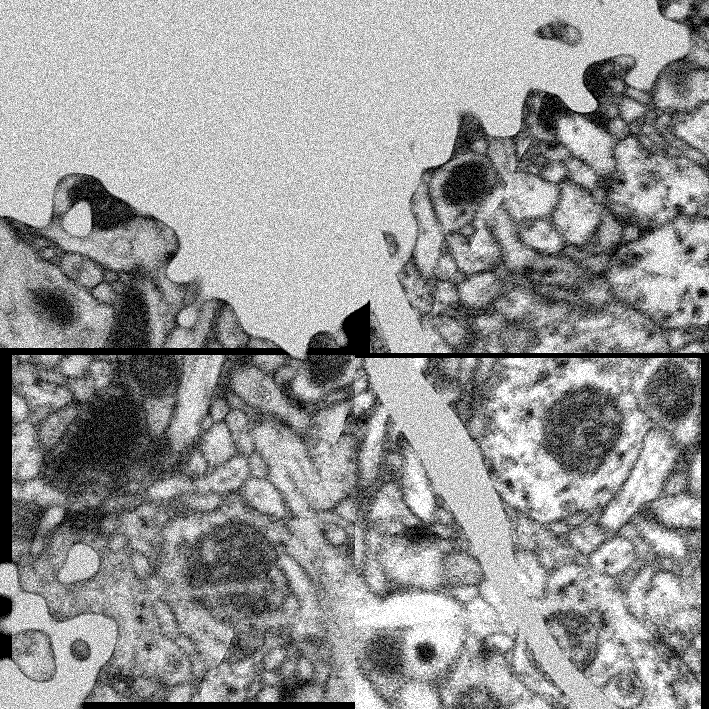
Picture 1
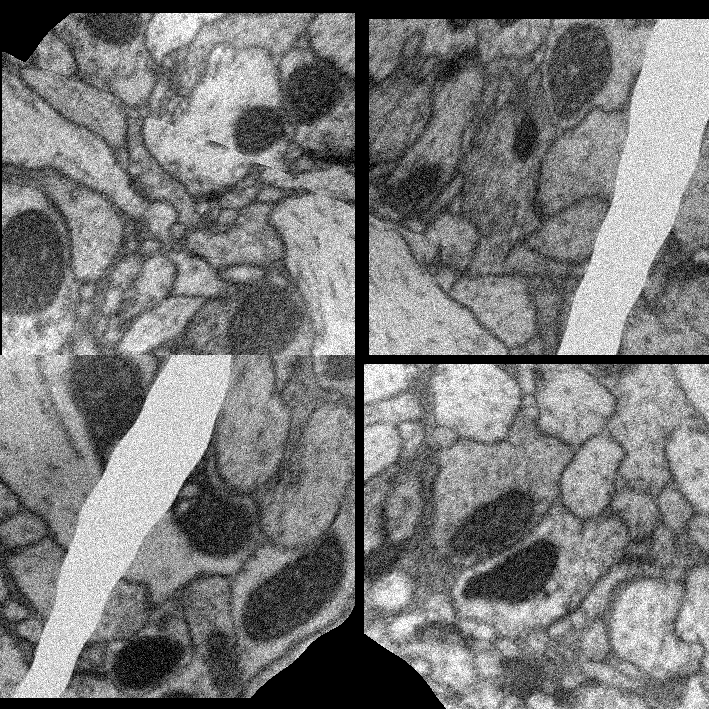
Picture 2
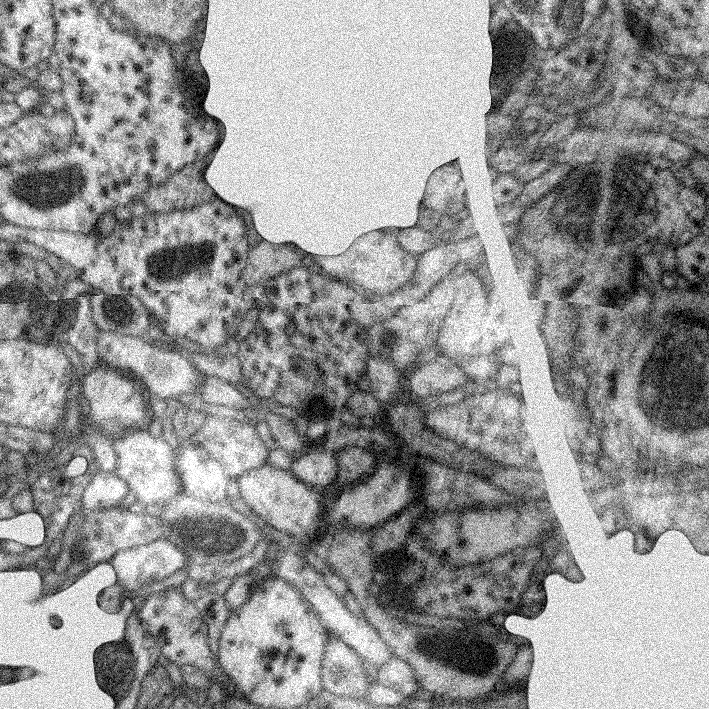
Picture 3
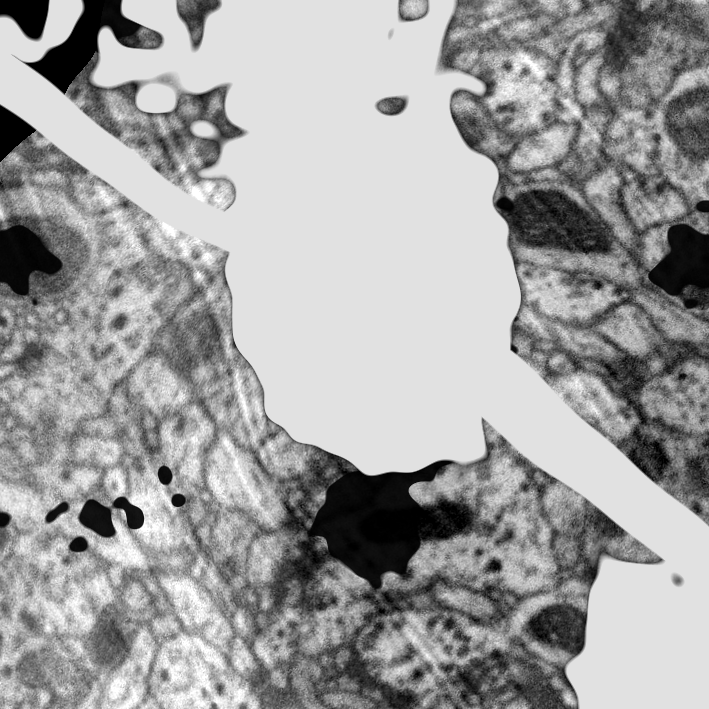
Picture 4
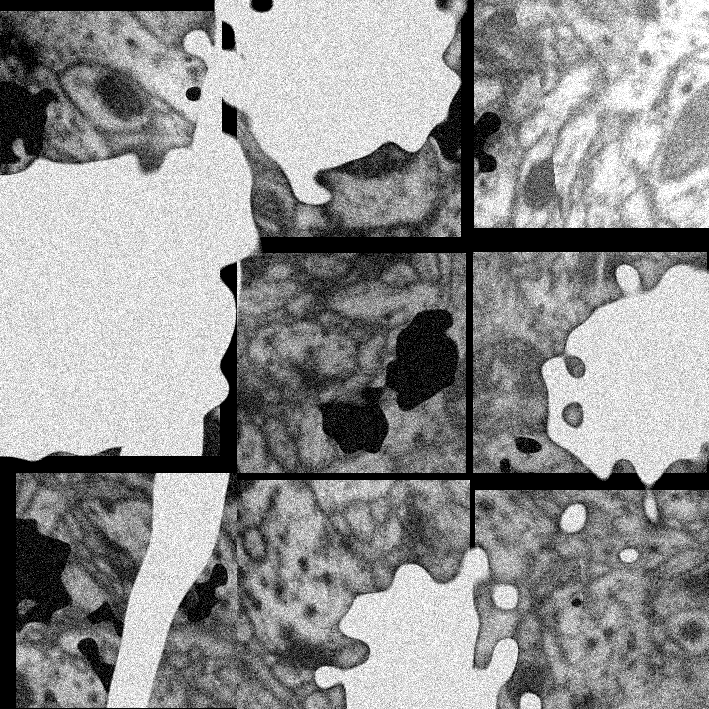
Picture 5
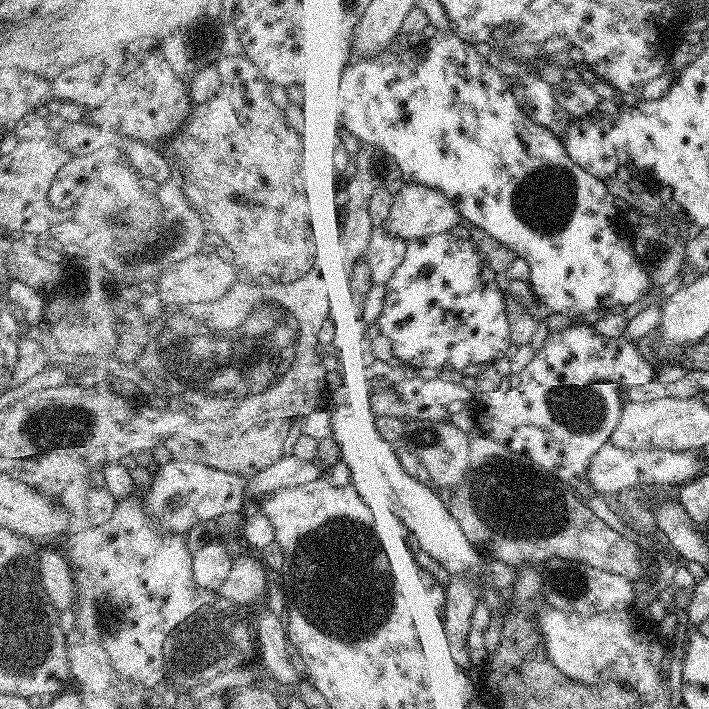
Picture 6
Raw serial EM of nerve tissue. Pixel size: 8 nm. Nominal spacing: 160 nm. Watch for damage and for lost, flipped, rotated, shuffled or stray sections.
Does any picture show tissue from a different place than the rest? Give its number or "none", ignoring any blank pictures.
2

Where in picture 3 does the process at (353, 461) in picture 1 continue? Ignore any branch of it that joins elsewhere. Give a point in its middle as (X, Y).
(485, 314)

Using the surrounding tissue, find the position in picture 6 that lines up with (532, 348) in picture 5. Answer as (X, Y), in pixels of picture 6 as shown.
(205, 386)

